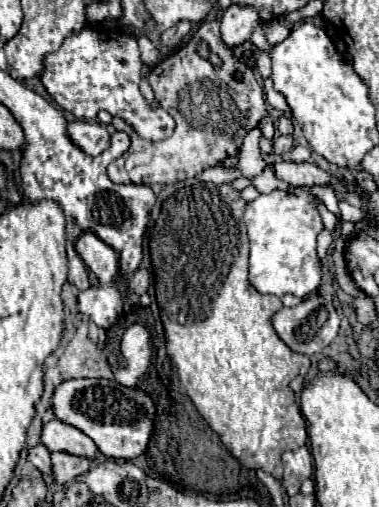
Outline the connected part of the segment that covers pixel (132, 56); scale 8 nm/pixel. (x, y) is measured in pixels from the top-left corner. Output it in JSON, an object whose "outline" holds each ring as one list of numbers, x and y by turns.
{"outline":[[85,26,77,34,65,38,57,52,45,56,39,78,47,94,77,120,91,122,99,110,107,110,111,116,129,122,145,140,165,140,173,134,175,122,161,106,153,110,141,96,141,66,135,36,114,29,97,31]]}

